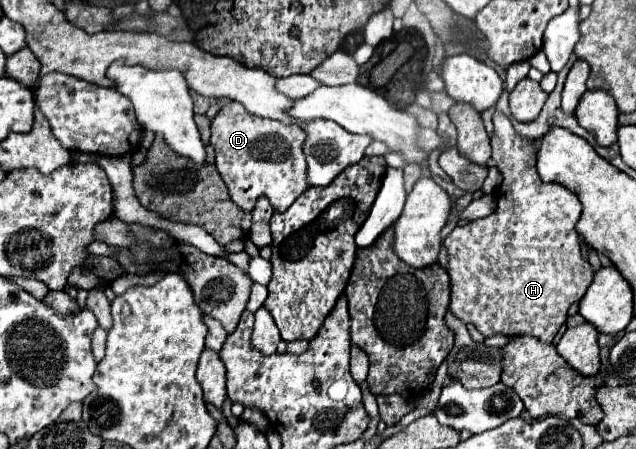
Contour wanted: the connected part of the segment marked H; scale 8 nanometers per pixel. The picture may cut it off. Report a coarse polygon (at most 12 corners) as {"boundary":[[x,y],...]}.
{"boundary":[[495,111],[491,215],[445,247],[449,309],[551,343],[593,281],[581,203]]}

